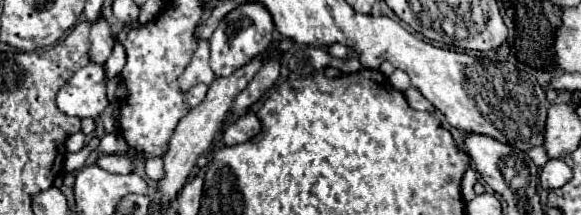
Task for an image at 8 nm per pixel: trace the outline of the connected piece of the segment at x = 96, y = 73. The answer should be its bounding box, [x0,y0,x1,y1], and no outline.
[57,64,109,118]

